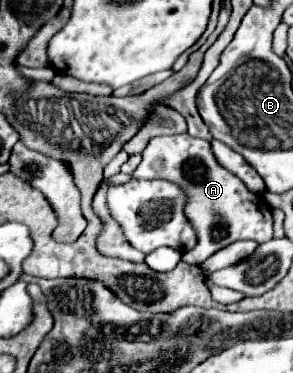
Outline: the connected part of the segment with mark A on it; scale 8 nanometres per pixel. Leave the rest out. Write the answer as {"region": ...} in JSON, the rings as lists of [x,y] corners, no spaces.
{"region":[[[189,133],[153,137],[143,151],[143,161],[135,169],[133,177],[141,179],[167,179],[187,193],[185,215],[197,229],[197,247],[189,253],[183,253],[183,261],[189,265],[201,265],[219,249],[231,245],[239,239],[255,239],[259,243],[273,237],[273,219],[271,207],[257,193],[251,193],[239,177],[229,173],[223,165],[217,163],[211,143],[205,139],[191,137]]]}

